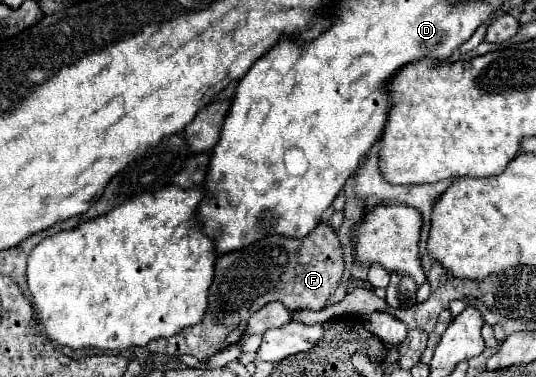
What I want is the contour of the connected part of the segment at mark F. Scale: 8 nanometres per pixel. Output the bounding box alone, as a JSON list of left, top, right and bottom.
[147,224,343,360]

